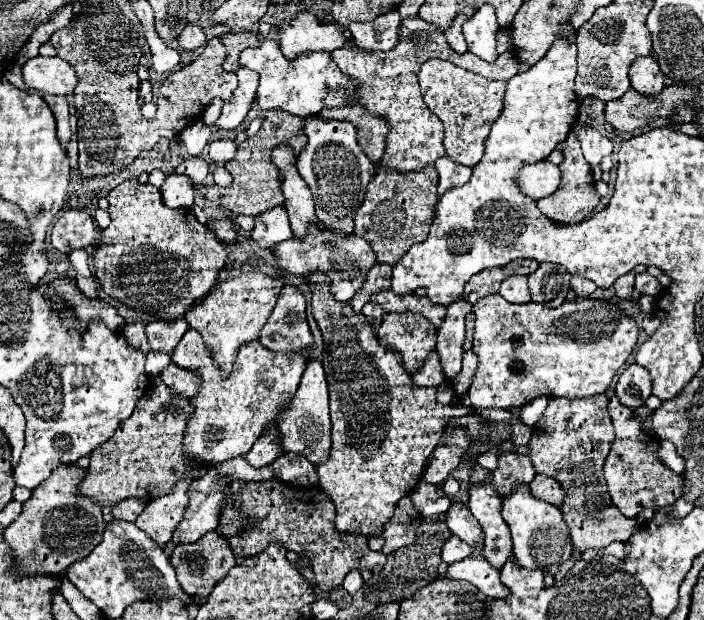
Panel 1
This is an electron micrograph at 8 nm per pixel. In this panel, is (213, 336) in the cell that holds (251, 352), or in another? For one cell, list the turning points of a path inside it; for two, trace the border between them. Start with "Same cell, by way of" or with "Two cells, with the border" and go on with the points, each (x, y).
Two cells, with the border (189, 328), (195, 329), (202, 336), (208, 355), (216, 362), (221, 378), (226, 378), (231, 373), (240, 347), (246, 343), (259, 340)

